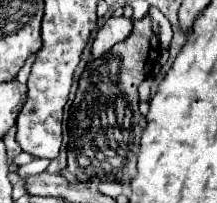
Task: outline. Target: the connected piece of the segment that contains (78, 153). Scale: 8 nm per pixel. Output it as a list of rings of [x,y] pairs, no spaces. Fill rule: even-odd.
[[[149,17],[133,21],[129,39],[93,59],[81,73],[79,87],[69,111],[67,169],[79,181],[121,181],[129,183],[137,173],[139,139],[145,131],[145,117],[139,113],[139,83],[151,73],[161,53],[159,39],[151,31]]]

